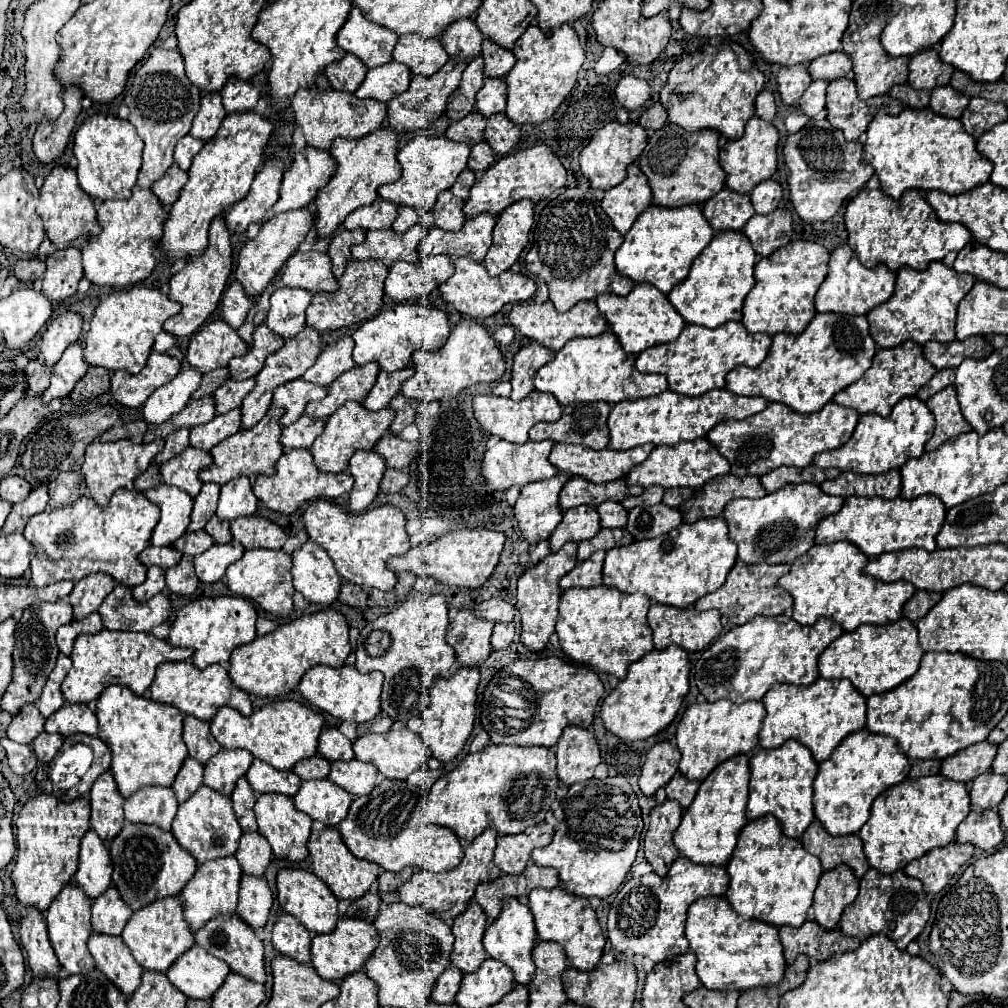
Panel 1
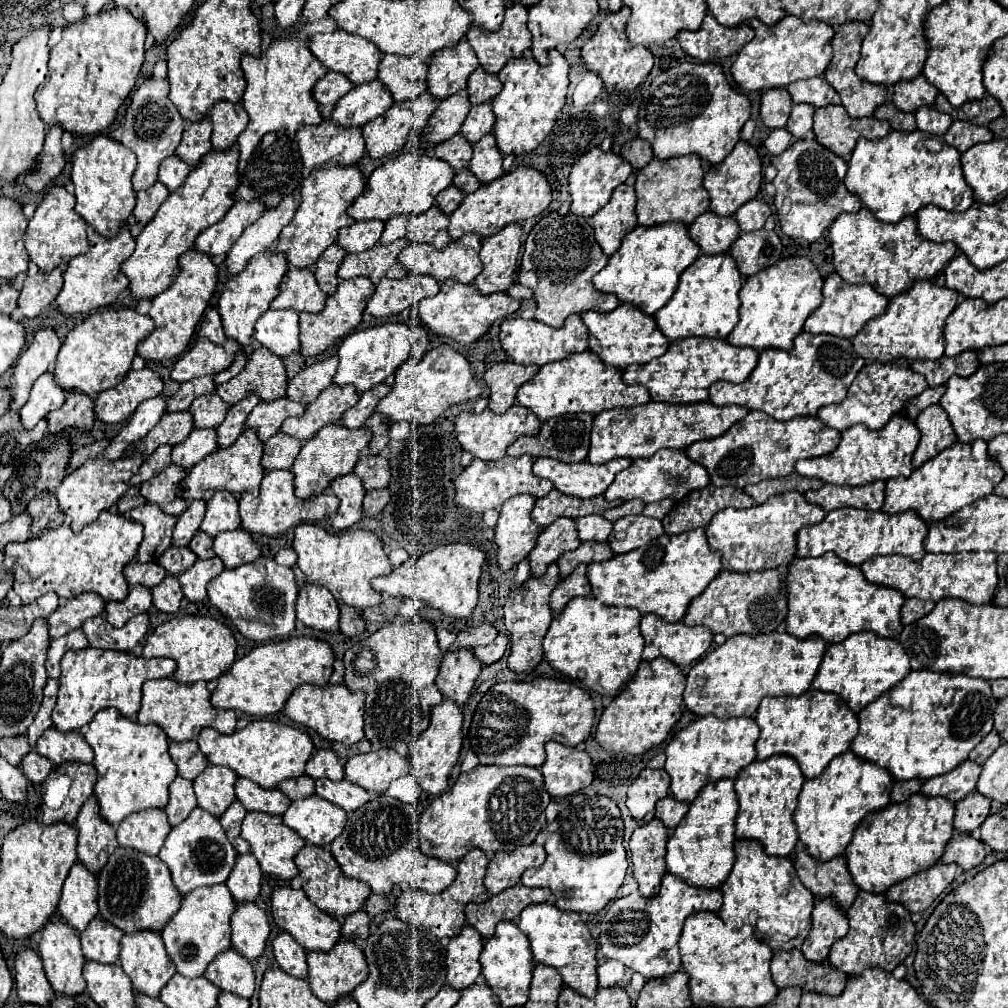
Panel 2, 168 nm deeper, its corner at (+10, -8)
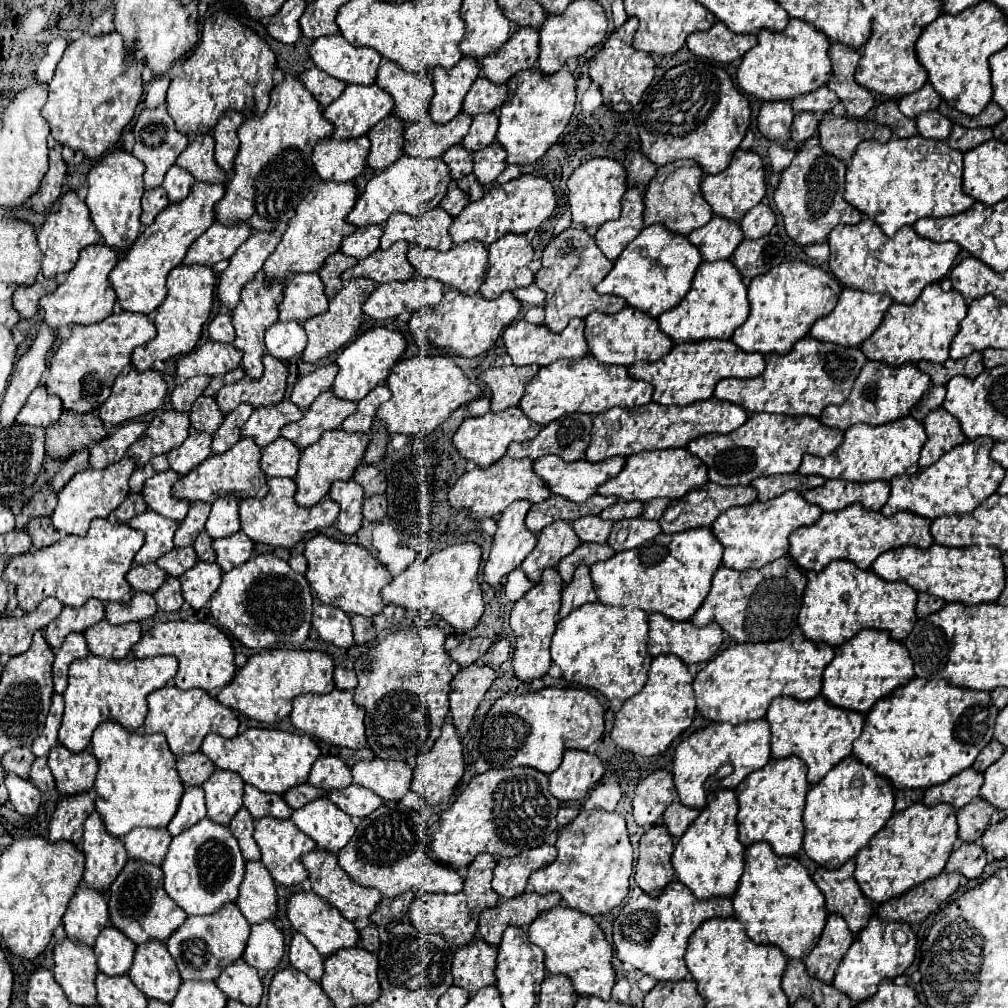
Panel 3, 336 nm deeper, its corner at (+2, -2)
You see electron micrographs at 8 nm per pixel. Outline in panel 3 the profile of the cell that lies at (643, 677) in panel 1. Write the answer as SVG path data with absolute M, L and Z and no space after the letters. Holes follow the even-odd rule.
M656 656L650 666L650 678L644 690L624 702L616 714L610 738L626 752L640 756L658 756L692 724L696 714L692 676L686 664L676 656Z

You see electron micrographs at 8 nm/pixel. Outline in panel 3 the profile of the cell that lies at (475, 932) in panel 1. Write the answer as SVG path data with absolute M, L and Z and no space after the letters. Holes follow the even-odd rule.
M476 940L468 946L458 948L450 970L454 976L454 984L468 990L470 994L478 992L484 986L494 986L496 954L498 948L486 944L484 940Z

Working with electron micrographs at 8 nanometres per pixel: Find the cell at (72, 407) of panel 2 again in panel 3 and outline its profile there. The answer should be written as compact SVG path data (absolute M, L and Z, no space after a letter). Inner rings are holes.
M62 412L60 422L46 428L46 454L54 460L68 460L74 452L88 448L106 438L106 430L94 414L80 416L78 412Z

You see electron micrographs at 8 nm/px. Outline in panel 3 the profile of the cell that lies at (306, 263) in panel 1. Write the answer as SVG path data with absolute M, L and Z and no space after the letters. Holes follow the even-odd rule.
M312 272L312 276L294 276L294 280L284 286L284 300L278 310L280 322L296 320L300 324L324 314L328 310L328 298L324 296L320 276L316 272Z

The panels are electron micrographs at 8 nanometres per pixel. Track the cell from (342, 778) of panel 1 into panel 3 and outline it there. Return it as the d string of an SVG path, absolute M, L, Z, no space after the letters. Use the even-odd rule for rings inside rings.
M350 784L344 790L336 790L328 794L328 800L336 804L342 812L346 812L352 818L366 818L370 816L376 808L380 808L382 800L374 792L368 792L366 788L360 788L356 784Z

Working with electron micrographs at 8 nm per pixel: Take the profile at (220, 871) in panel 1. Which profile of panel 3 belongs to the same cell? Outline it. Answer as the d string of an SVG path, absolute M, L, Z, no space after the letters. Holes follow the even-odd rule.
M236 904L216 912L216 916L190 916L166 942L170 956L176 960L182 980L216 980L226 966L236 962L248 942L250 924Z

